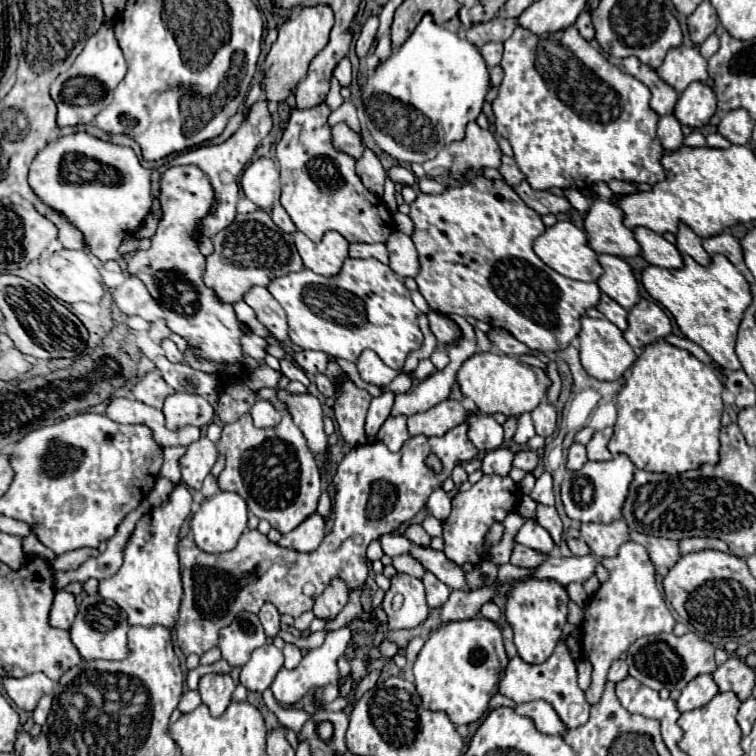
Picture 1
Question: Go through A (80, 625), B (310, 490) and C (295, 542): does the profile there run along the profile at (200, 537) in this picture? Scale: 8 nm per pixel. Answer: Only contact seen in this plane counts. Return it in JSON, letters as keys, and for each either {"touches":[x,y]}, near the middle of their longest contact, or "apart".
{"A":"apart","B":{"touches":[240,496]},"C":"apart"}

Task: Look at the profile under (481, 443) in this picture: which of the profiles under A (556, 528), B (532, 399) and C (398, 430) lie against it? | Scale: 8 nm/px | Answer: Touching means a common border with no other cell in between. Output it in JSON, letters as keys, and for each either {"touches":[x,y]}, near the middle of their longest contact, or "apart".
{"A":"apart","B":{"touches":[484,412]},"C":"apart"}

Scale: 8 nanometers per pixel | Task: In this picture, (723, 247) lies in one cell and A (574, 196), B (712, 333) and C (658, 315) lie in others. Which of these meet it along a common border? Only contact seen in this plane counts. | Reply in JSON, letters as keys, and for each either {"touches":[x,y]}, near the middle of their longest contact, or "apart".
{"A":"apart","B":{"touches":[724,256]},"C":"apart"}

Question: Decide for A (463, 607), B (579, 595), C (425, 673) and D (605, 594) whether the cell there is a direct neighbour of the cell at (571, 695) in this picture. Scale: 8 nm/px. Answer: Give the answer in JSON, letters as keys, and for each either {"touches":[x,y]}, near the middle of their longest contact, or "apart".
{"A":"apart","B":"apart","C":{"touches":[499,679]},"D":{"touches":[586,699]}}

